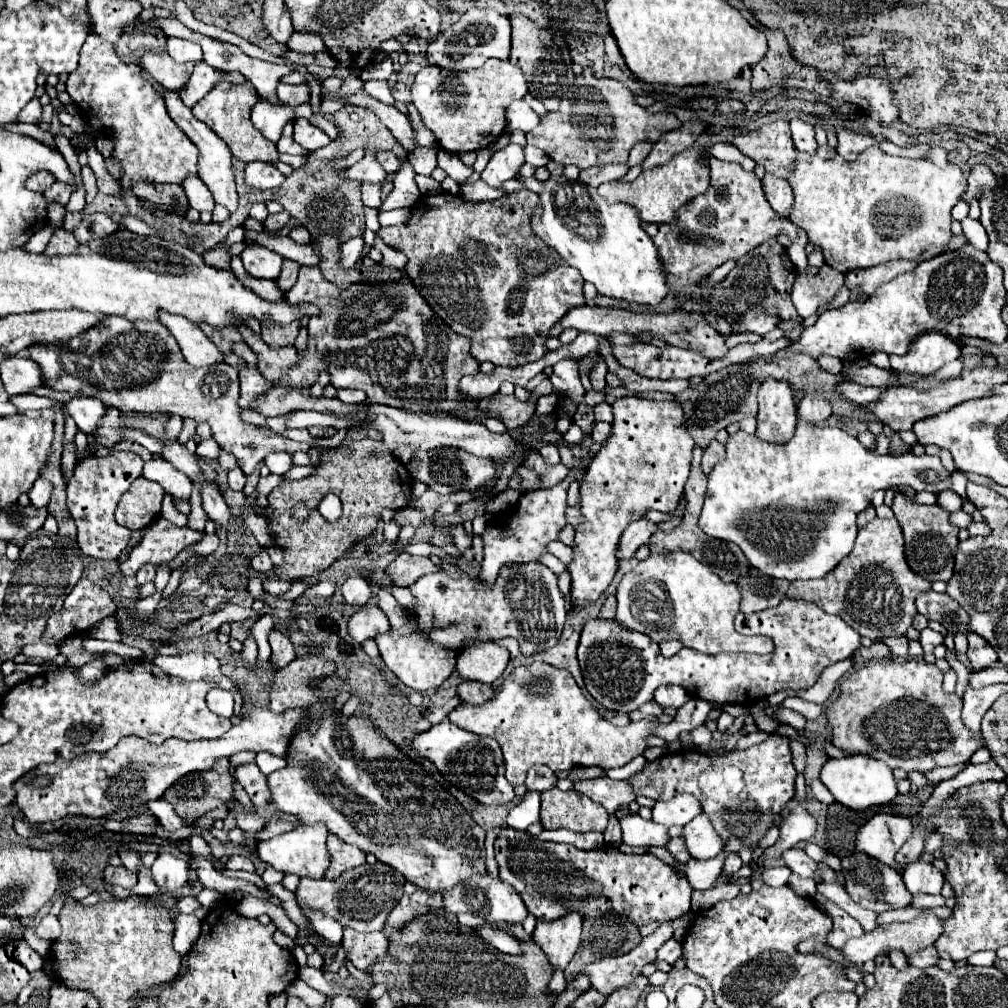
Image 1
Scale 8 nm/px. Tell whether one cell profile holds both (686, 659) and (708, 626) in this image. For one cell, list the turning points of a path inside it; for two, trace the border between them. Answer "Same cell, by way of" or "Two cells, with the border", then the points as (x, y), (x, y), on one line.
Two cells, with the border (684, 647), (711, 655), (721, 653), (770, 655), (775, 650), (775, 644), (771, 638), (760, 635), (743, 635), (735, 629), (735, 617), (740, 613)

